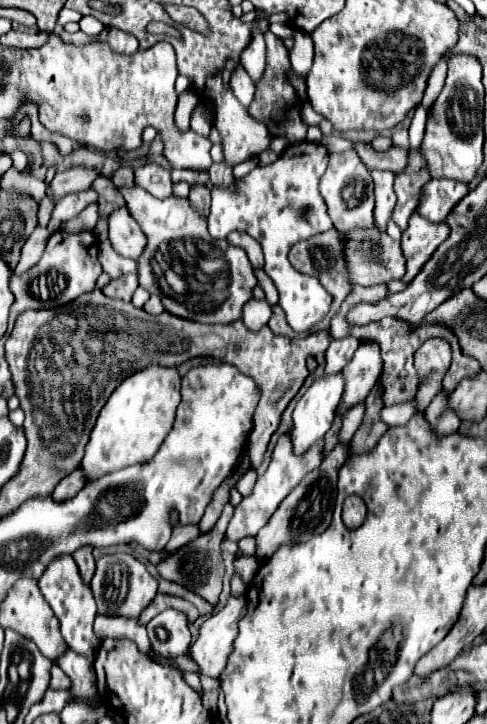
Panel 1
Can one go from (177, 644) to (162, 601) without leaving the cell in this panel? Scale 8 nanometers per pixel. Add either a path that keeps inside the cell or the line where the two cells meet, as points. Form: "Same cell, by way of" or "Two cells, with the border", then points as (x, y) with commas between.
Two cells, with the border (146, 626), (156, 615), (169, 608), (183, 611), (188, 616), (189, 624)

